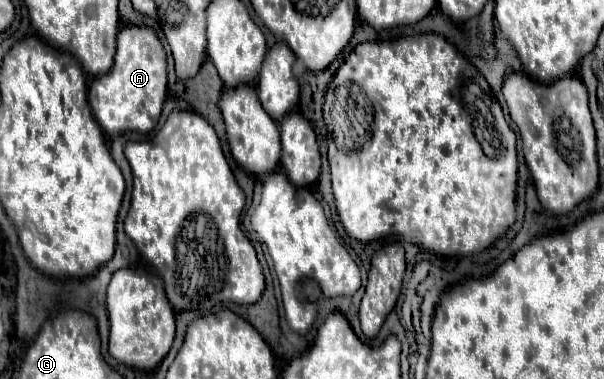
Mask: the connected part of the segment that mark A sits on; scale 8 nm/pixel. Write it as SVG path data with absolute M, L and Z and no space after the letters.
M127 26L117 36L115 64L109 74L89 86L89 104L103 134L137 130L151 132L161 116L167 96L167 58L157 34L147 26Z

